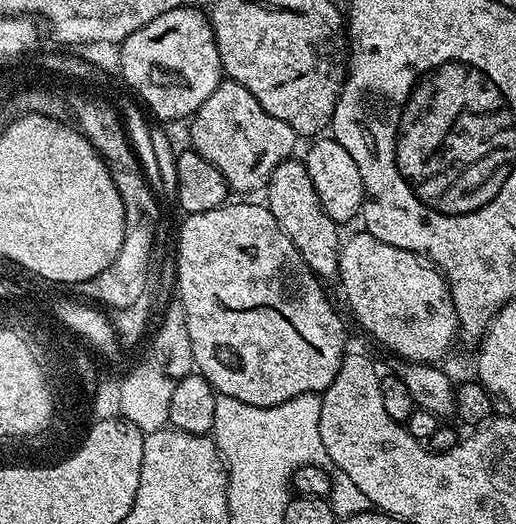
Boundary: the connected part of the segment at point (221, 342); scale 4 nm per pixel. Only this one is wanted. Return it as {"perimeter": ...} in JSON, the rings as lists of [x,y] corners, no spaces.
{"perimeter":[[[225,202],[222,207],[215,207],[206,213],[189,215],[180,227],[180,244],[176,247],[176,287],[180,290],[178,302],[186,313],[186,329],[190,329],[190,349],[194,353],[194,367],[207,379],[216,392],[226,397],[234,397],[246,405],[255,407],[273,407],[282,405],[299,395],[322,393],[332,384],[346,354],[344,348],[344,323],[338,312],[332,308],[328,295],[324,292],[325,284],[306,265],[306,261],[294,249],[290,237],[282,233],[278,221],[268,212],[267,206],[256,203]]]}

